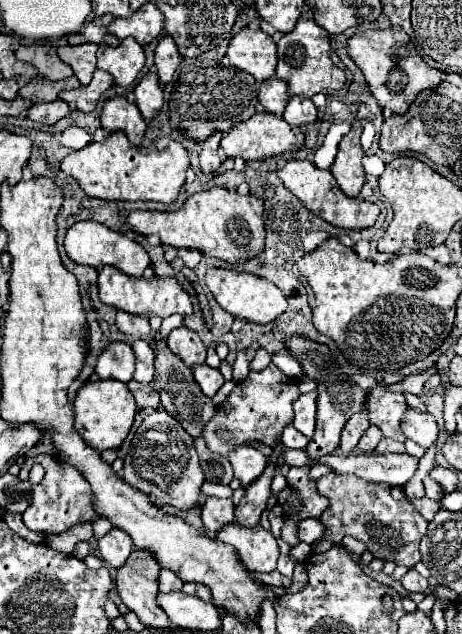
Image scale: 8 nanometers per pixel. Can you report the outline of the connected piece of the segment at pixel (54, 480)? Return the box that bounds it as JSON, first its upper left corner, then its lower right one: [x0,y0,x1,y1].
[19,454,95,534]

